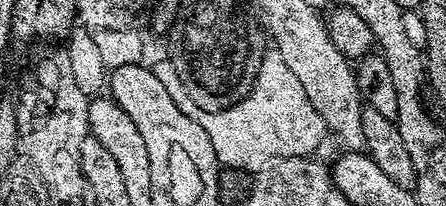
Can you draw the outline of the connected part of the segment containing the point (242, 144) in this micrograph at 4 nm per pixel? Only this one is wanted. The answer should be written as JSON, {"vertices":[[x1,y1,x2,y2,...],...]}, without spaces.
{"vertices":[[264,51,255,84,246,96,227,108,214,110,202,108,193,102,193,94,185,90,185,82,181,82,181,74,177,74,170,58,152,63,150,69,157,74,165,90,169,90,169,98,173,98,173,102,177,102,177,106,181,106,181,110,197,121,205,134,209,134,213,154,223,168,243,168,255,174,271,161,284,156,310,157,322,146,323,136,328,135,321,114,317,114,317,110,313,110,313,102,305,98,305,90,301,90,297,74,285,66,285,58,281,58,277,51]]}

